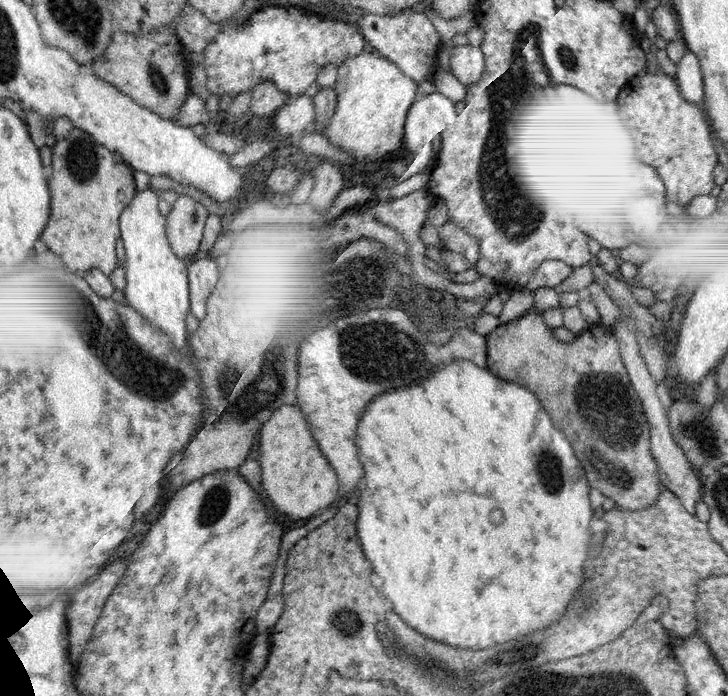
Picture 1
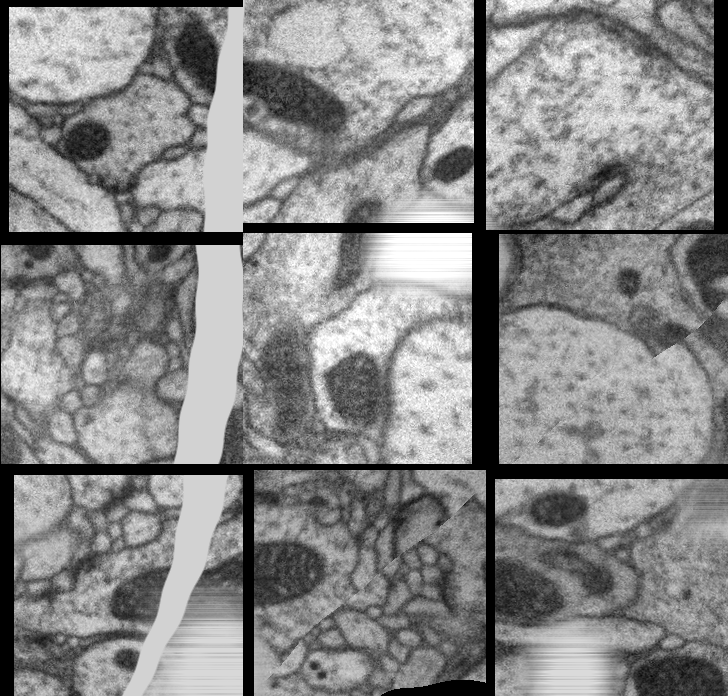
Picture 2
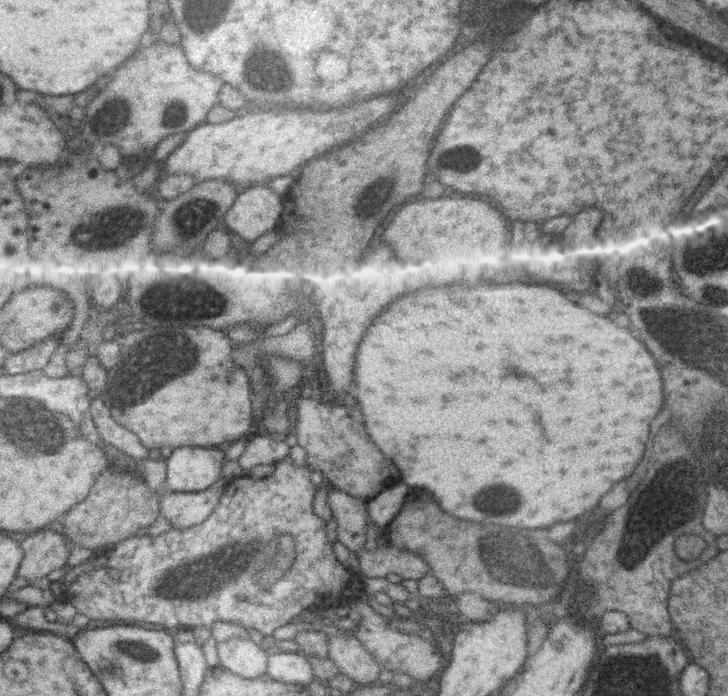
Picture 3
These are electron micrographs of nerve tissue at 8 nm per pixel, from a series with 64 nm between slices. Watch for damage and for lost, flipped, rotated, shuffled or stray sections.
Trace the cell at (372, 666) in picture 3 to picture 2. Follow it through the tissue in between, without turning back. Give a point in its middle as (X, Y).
(359, 632)

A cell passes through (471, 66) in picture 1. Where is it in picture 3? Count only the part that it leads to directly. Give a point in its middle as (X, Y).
(183, 510)

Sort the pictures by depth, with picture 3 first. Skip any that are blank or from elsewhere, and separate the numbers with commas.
3, 2, 1

